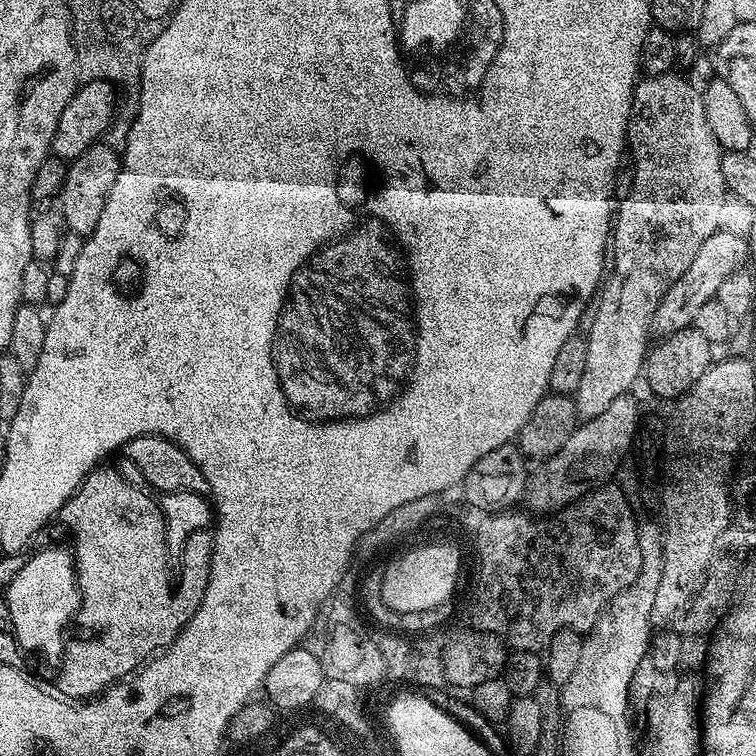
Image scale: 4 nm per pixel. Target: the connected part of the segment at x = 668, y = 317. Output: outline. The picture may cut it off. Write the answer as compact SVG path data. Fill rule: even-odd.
M726 228L717 229L714 234L702 242L685 273L663 295L662 302L658 304L654 318L651 319L651 331L655 335L658 333L658 336L665 336L691 327L699 307L703 303L715 299L723 279L732 274L734 269L741 267L747 256L747 239L743 233L738 234L732 230L726 230Z

